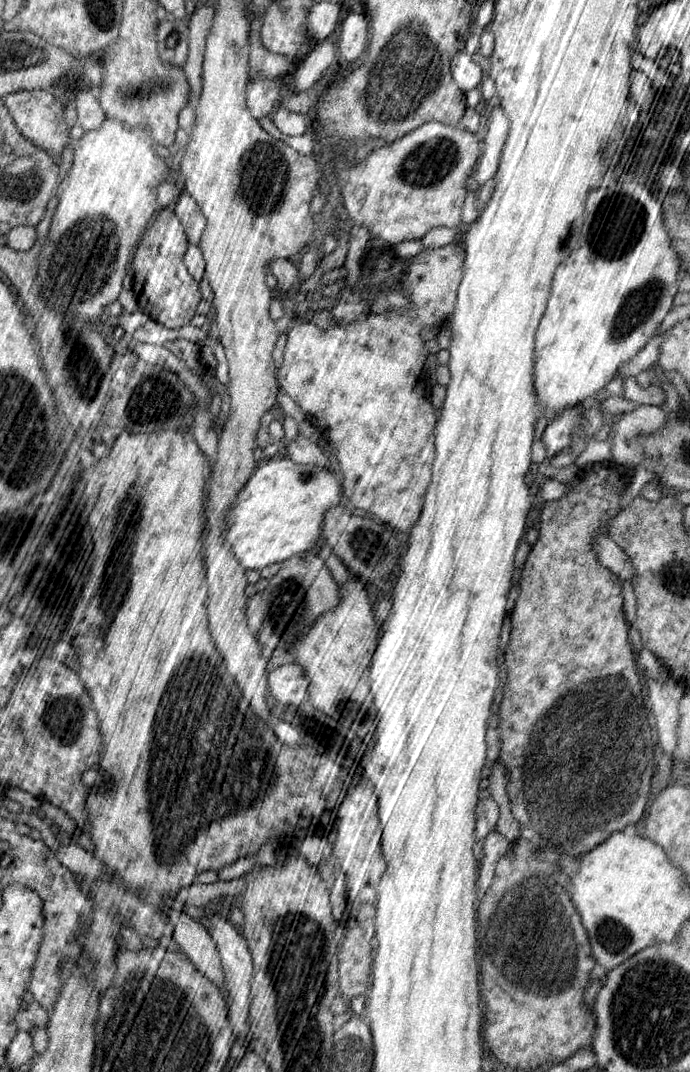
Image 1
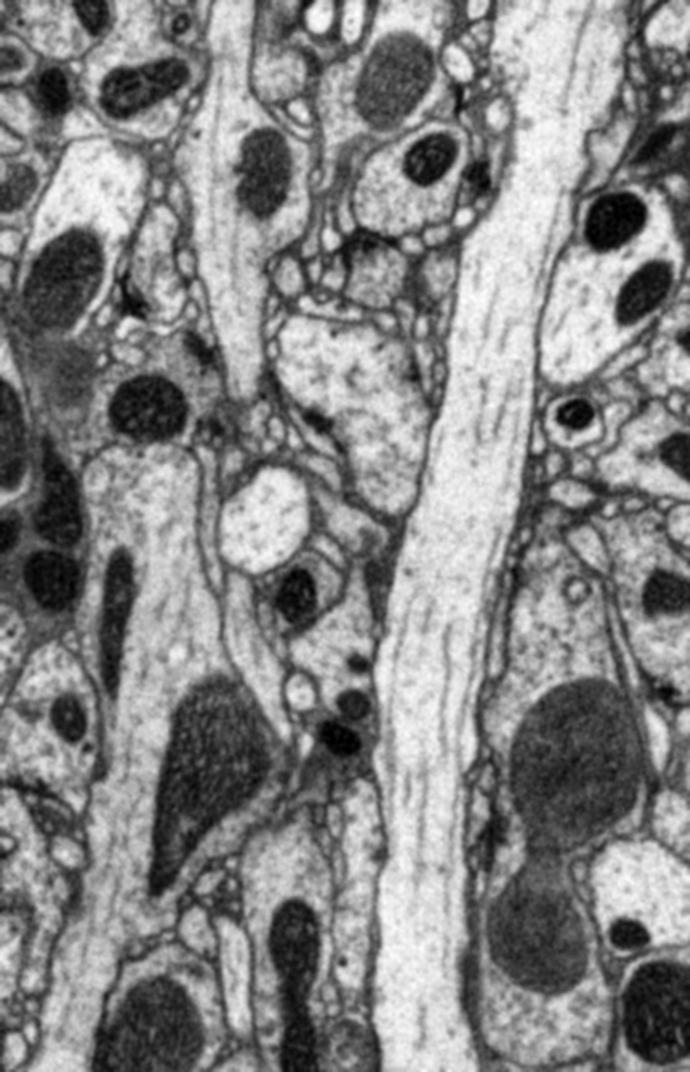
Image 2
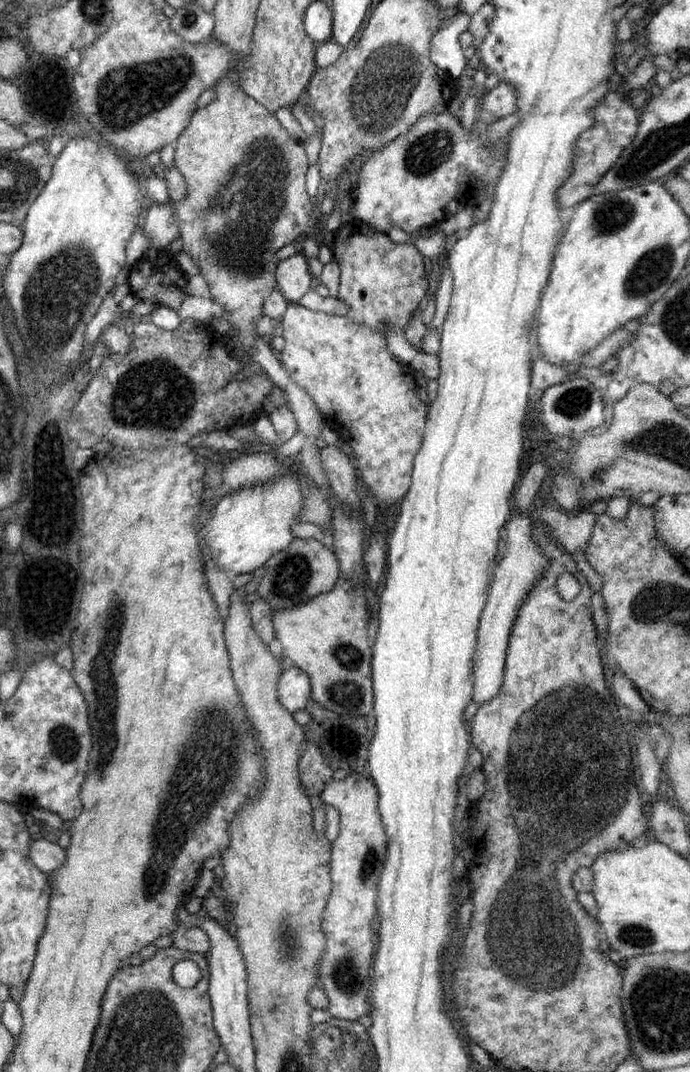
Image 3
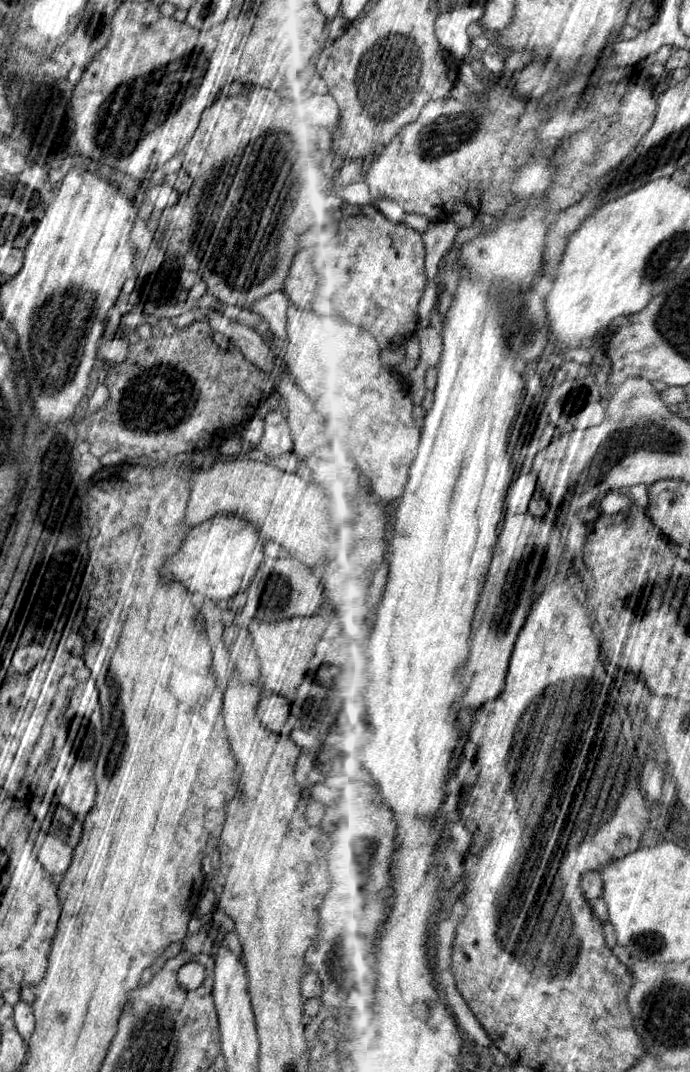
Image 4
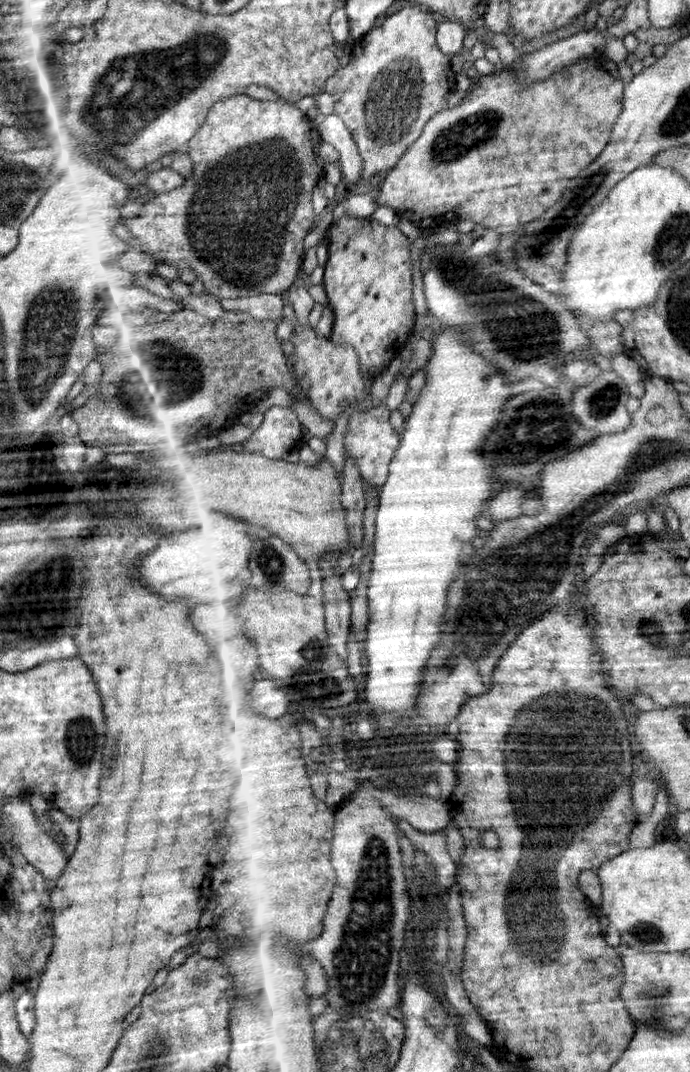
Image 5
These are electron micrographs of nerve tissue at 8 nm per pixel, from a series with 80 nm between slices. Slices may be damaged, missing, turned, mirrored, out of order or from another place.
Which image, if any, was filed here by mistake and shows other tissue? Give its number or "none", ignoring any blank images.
none

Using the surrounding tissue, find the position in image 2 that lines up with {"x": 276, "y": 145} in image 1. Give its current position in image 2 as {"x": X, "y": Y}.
{"x": 280, "y": 129}

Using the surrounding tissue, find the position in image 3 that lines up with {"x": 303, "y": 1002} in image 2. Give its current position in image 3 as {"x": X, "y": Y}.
{"x": 298, "y": 1007}

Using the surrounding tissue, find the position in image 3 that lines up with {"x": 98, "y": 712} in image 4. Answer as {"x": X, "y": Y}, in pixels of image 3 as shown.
{"x": 86, "y": 723}

